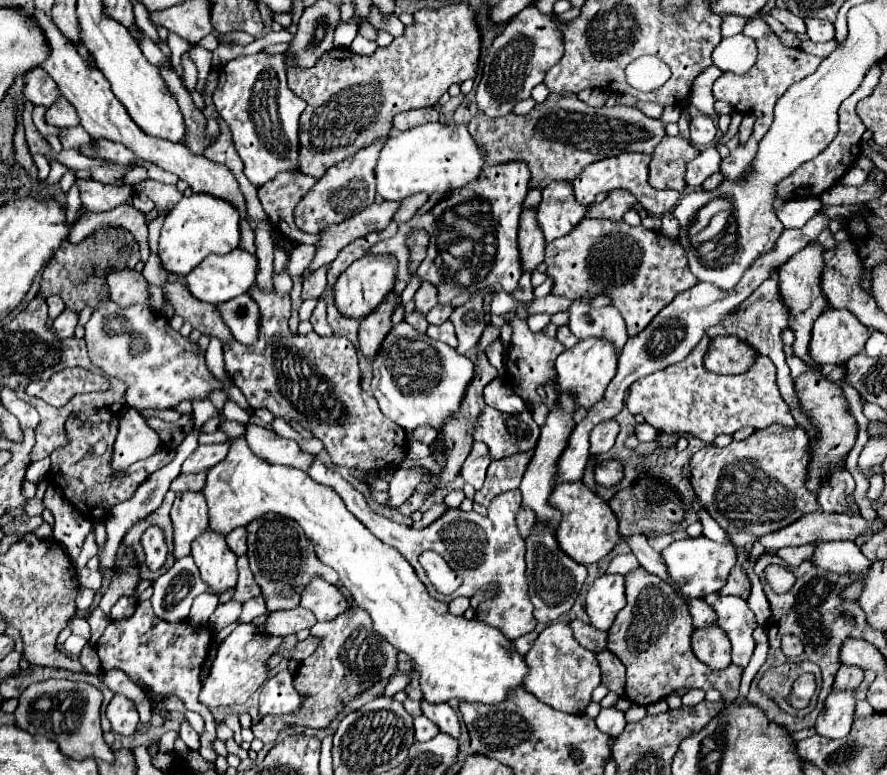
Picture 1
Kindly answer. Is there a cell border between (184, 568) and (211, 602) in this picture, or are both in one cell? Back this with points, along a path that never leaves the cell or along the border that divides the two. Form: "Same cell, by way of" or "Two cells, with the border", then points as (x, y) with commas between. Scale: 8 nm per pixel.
Two cells, with the border (187, 621), (193, 601), (200, 594), (209, 591)

